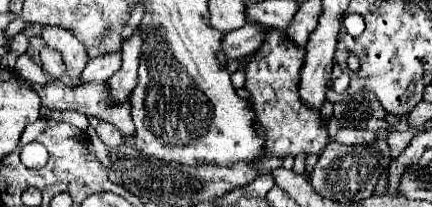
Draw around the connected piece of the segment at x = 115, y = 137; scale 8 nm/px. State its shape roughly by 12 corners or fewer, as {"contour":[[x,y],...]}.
{"contour":[[90,116],[88,122],[106,146],[120,146],[122,134],[114,124]]}

